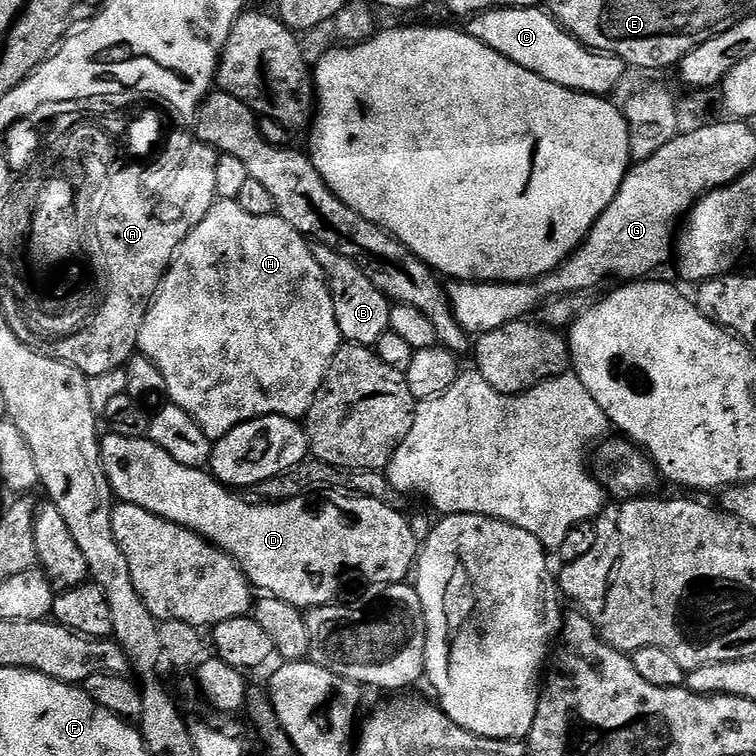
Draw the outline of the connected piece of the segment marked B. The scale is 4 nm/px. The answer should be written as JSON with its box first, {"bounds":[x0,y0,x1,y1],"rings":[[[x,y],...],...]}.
{"bounds":[312,242,392,345],"rings":[[[316,242],[312,244],[312,253],[314,258],[318,258],[318,266],[322,266],[324,277],[328,280],[334,302],[334,318],[338,322],[341,337],[349,344],[376,345],[390,331],[392,304],[388,297],[359,264],[338,250]]]}

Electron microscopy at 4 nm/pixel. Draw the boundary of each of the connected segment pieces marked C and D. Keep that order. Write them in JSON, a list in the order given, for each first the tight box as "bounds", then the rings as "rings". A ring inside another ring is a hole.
[{"bounds":[466,7,626,97],"rings":[[[543,7],[495,8],[481,12],[467,21],[466,30],[478,38],[490,50],[498,50],[510,62],[575,92],[589,92],[592,96],[607,97],[624,80],[626,65],[622,58],[609,56],[587,48],[581,40],[575,40],[559,22]]]},{"bounds":[100,435,418,610],"rings":[[[105,435],[100,441],[100,461],[104,467],[106,478],[112,487],[113,497],[119,503],[129,504],[130,506],[142,506],[142,510],[153,512],[155,516],[161,516],[178,526],[188,528],[191,532],[197,532],[204,539],[212,541],[225,554],[231,556],[240,565],[240,569],[248,576],[249,584],[255,586],[261,593],[282,598],[282,602],[290,602],[298,609],[311,610],[313,608],[321,608],[324,604],[337,603],[341,599],[340,591],[347,586],[348,579],[357,580],[360,584],[376,584],[375,586],[403,584],[413,575],[416,567],[418,542],[414,538],[414,530],[412,529],[409,517],[407,515],[404,517],[403,515],[405,513],[401,509],[386,506],[374,498],[366,498],[365,496],[357,496],[355,494],[345,494],[340,490],[332,490],[327,494],[309,494],[307,496],[299,496],[293,500],[277,500],[275,502],[251,504],[250,501],[243,500],[240,497],[243,495],[239,491],[229,488],[227,484],[221,484],[212,475],[211,471],[205,470],[204,468],[187,468],[186,466],[182,466],[182,462],[174,462],[174,458],[170,458],[170,454],[166,454],[166,450],[162,450],[162,446],[158,446],[154,441],[142,436]]]}]

